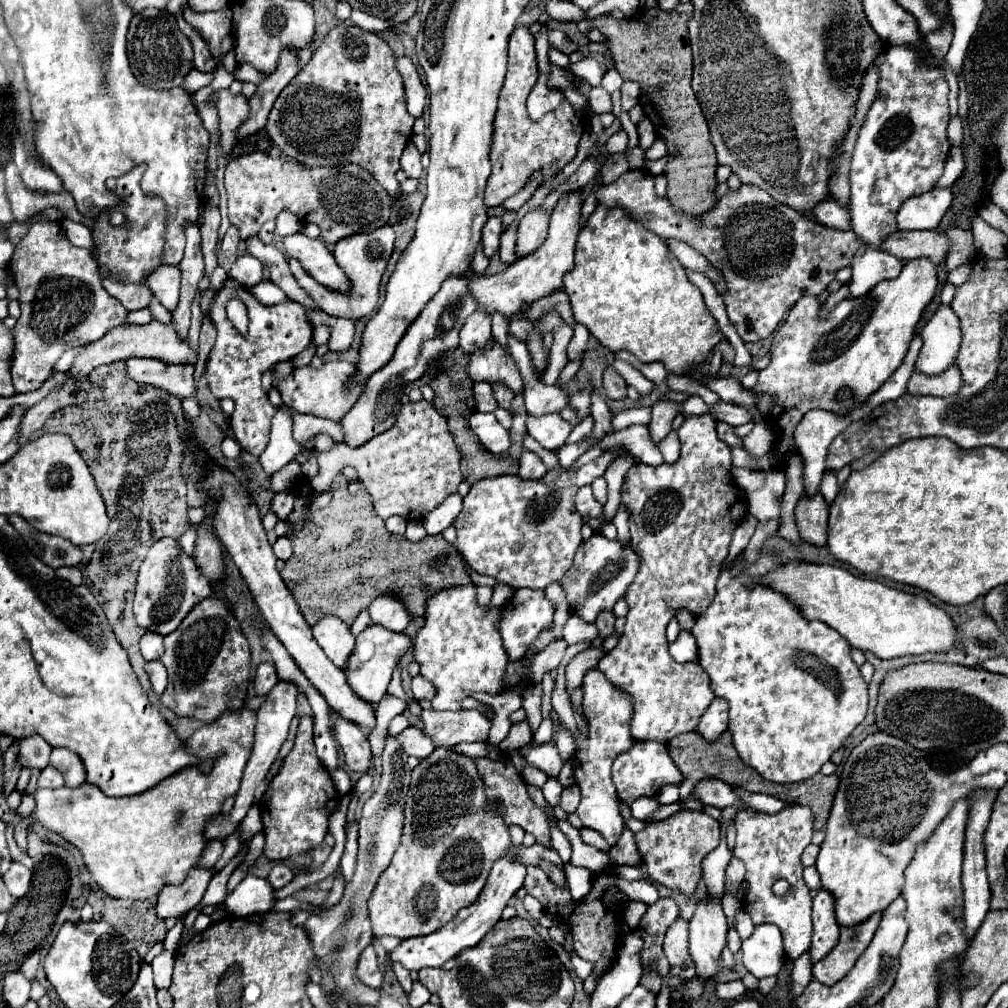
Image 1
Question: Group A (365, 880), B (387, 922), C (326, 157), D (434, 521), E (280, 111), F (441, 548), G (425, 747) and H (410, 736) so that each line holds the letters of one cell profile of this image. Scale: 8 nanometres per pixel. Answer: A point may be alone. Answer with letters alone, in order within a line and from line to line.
A
B
C E
D
F
G H

